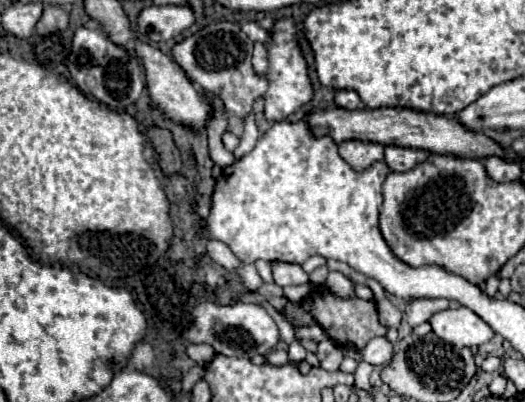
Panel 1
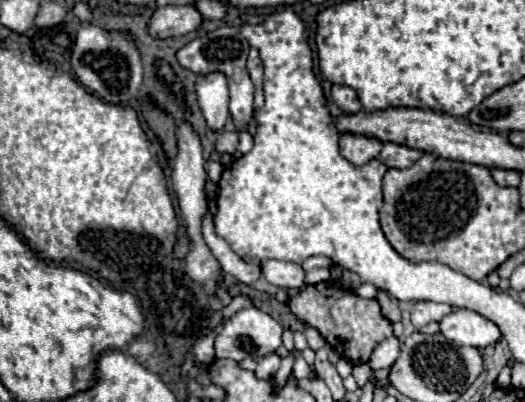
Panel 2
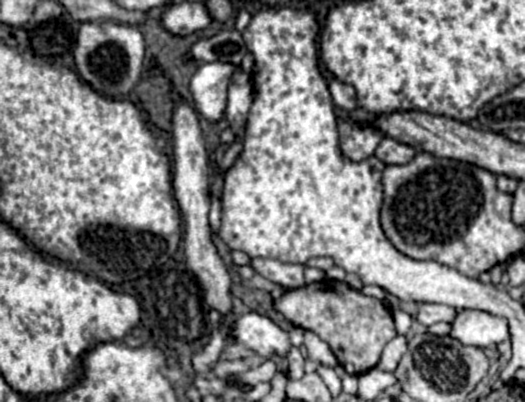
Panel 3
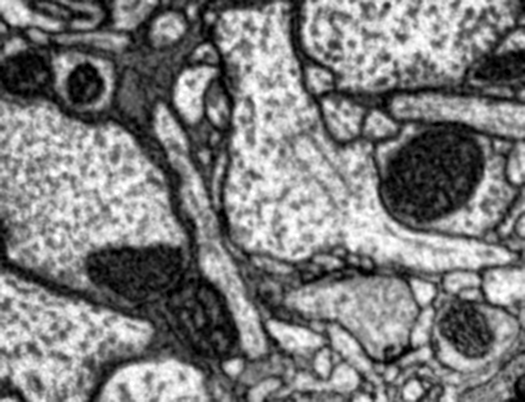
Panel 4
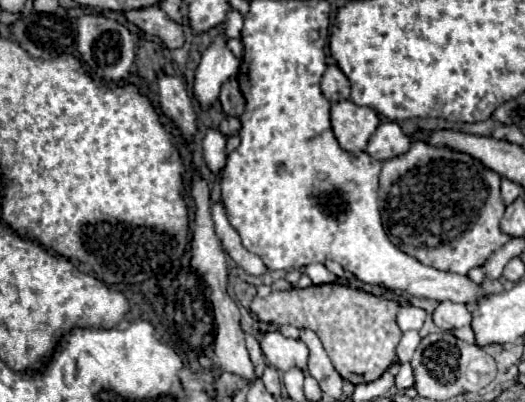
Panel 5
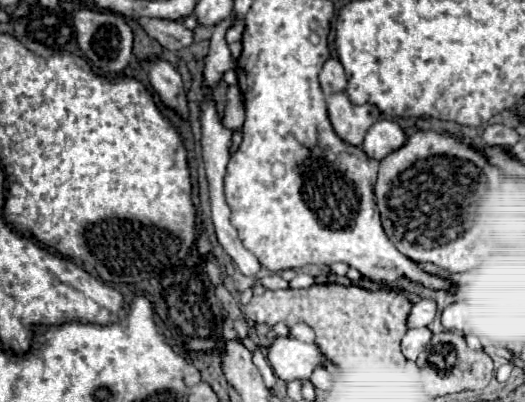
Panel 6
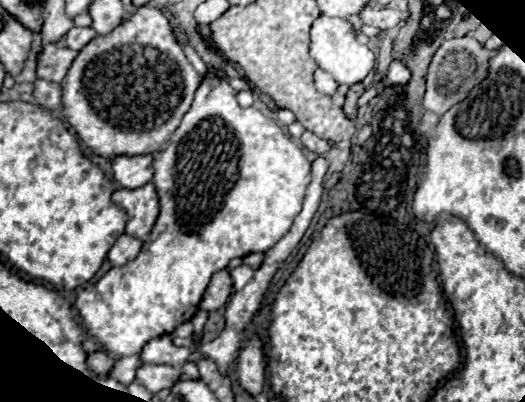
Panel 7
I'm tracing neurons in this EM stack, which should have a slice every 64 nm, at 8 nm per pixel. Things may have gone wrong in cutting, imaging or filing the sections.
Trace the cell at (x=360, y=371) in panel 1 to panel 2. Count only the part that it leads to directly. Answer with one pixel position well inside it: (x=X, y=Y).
(x=362, y=372)

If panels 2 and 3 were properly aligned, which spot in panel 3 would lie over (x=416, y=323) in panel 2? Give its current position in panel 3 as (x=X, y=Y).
(x=416, y=323)

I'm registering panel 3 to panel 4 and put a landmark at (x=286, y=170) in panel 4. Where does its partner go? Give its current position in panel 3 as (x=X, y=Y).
(x=291, y=175)

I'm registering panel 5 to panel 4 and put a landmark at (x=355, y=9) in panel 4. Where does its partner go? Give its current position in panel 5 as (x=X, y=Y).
(x=387, y=28)

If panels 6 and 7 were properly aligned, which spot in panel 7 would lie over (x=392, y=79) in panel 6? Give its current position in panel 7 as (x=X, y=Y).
(x=85, y=204)

